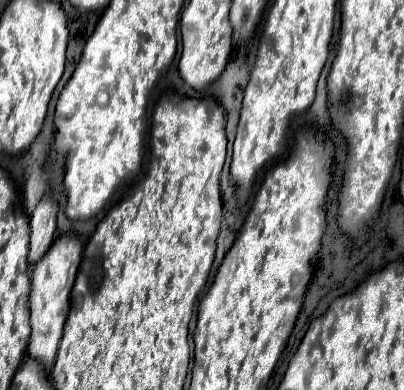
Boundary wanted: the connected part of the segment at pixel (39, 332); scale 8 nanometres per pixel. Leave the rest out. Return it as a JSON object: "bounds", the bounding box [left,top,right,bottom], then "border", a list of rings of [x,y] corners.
{"bounds":[28,235,82,369],"border":[[[62,235],[54,241],[54,245],[50,245],[50,249],[46,251],[46,255],[42,257],[42,261],[36,263],[34,271],[32,271],[32,293],[30,293],[30,327],[32,327],[32,335],[30,335],[30,345],[28,345],[28,355],[34,357],[38,363],[42,363],[48,369],[52,369],[54,359],[56,359],[56,351],[58,351],[58,343],[62,337],[62,327],[64,321],[68,317],[68,299],[70,299],[70,289],[80,265],[80,257],[82,257],[82,243],[76,235]]]}

